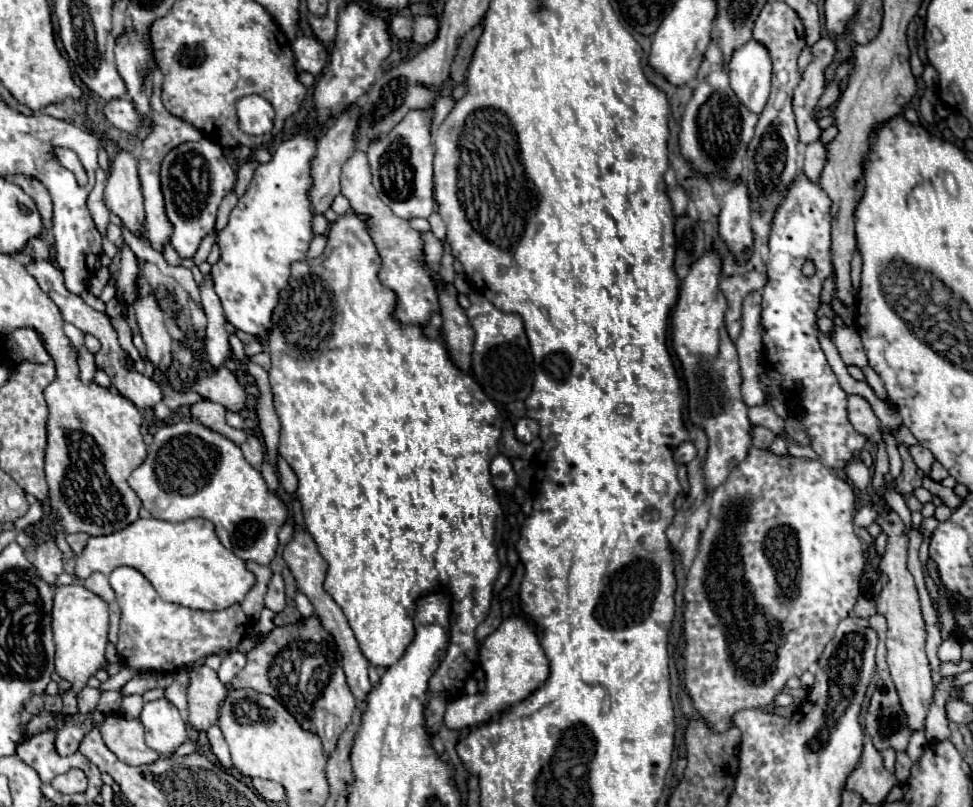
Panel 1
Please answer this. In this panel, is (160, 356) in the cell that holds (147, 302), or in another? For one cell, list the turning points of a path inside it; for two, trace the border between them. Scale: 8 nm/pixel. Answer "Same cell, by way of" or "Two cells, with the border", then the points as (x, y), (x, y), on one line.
Same cell, by way of (157, 333)

